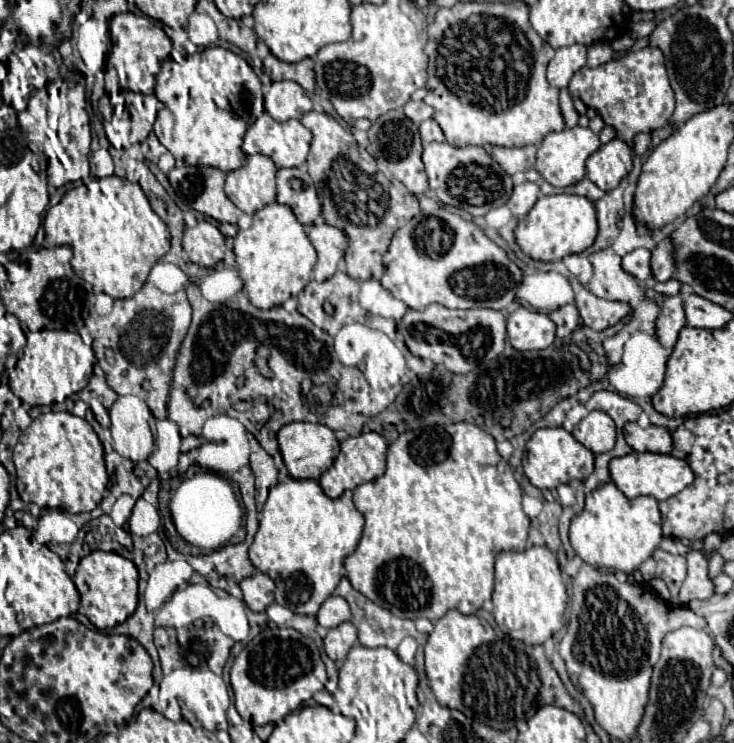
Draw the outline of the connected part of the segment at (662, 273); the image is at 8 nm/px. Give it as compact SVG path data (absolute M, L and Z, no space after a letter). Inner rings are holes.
M668 238L658 242L658 246L652 250L650 268L652 268L652 278L656 282L666 282L674 276L676 266L672 266L672 246L668 246Z

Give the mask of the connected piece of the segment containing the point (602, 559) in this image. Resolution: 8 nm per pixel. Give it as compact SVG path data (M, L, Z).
M614 482L598 486L586 496L586 506L580 516L572 518L570 524L570 544L576 554L596 566L598 570L612 572L634 572L646 558L652 556L654 548L662 540L662 516L658 502L652 496L626 498Z

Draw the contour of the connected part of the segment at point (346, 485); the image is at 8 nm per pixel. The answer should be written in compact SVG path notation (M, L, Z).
M378 432L360 434L356 438L348 438L346 442L342 442L340 456L320 478L320 486L322 486L324 494L330 498L338 498L344 490L354 490L362 482L382 476L386 470L386 450L388 450L388 444L386 444L384 436L380 436Z

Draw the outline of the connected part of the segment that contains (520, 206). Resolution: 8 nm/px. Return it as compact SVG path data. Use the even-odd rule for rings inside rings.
M534 182L518 184L518 186L514 186L514 192L512 192L510 200L508 200L508 208L512 210L512 214L518 220L522 220L530 212L530 208L536 204L538 196L540 196L538 184L534 184Z

